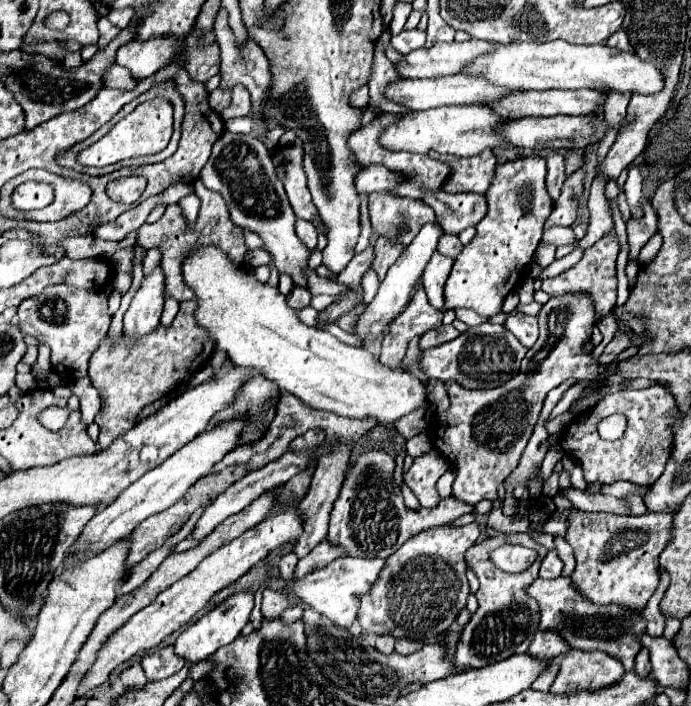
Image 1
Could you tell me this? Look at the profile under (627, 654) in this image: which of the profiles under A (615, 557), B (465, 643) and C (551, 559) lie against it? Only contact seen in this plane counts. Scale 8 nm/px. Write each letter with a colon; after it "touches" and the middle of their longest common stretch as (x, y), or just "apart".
A: touches (596, 603)
B: touches (529, 595)
C: touches (549, 578)

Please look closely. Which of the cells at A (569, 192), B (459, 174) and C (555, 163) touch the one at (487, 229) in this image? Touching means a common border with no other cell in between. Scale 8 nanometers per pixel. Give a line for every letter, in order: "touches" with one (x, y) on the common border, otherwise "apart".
A: touches (548, 215)
B: touches (493, 179)
C: touches (545, 184)

